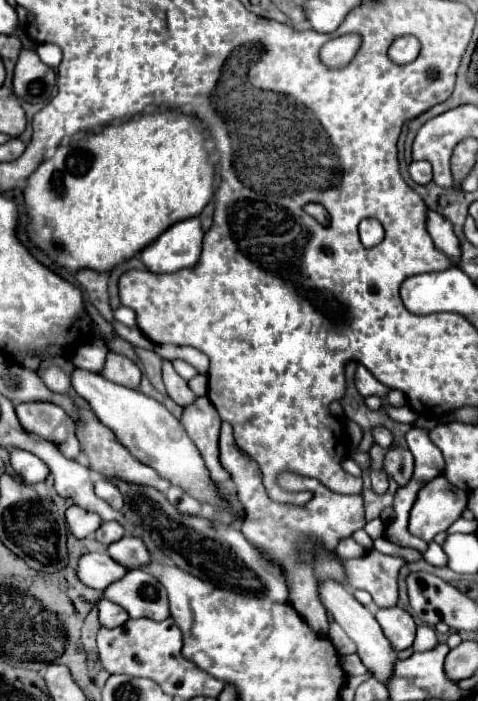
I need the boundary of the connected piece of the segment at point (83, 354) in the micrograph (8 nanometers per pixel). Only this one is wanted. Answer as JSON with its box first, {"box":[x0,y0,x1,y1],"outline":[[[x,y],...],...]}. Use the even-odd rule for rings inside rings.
{"box":[70,339,108,373],"outline":[[[92,339],[74,351],[70,361],[74,367],[82,367],[82,369],[90,369],[94,373],[100,373],[104,369],[106,355],[108,355],[106,341],[104,339]]]}

